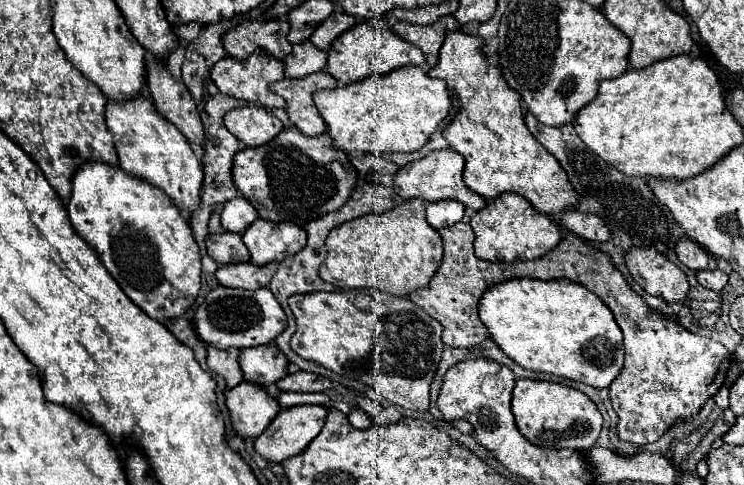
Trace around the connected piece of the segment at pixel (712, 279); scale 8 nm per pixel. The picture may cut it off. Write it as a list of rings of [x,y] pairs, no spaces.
[[[714,269],[714,271],[696,271],[696,277],[700,281],[700,285],[704,285],[706,289],[712,289],[712,291],[722,291],[724,285],[728,283],[728,275],[720,269]]]

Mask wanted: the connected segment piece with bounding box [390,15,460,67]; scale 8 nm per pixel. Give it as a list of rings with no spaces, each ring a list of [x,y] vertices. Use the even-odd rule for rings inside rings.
[[[446,15],[432,25],[412,25],[406,21],[396,21],[390,29],[406,43],[416,45],[426,55],[428,67],[434,67],[438,63],[438,51],[444,43],[446,31],[456,31],[460,29],[460,25],[452,15]]]

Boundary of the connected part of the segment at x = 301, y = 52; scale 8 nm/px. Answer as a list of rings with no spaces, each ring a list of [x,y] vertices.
[[[310,41],[292,45],[292,53],[286,55],[284,65],[286,65],[286,77],[306,77],[310,73],[322,71],[326,65],[326,51],[314,47]]]

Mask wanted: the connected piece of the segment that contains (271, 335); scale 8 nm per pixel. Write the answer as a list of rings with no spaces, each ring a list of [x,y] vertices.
[[[216,287],[208,293],[204,305],[200,305],[196,311],[196,331],[200,339],[218,349],[268,345],[284,329],[286,329],[286,313],[268,287],[256,291]]]

